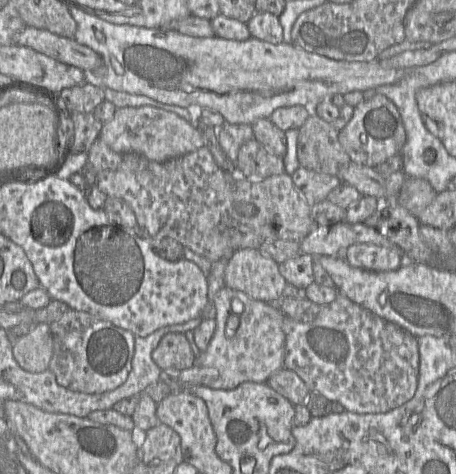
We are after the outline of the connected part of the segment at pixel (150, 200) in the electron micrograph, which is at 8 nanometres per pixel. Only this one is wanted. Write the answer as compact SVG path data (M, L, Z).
M99 136L87 155L88 162L96 171L98 188L108 197L124 200L134 211L137 224L145 228L151 238L173 238L211 263L223 256L231 256L239 249L259 250L265 242L274 240L300 242L319 226L311 217L311 206L295 187L290 175L283 173L263 180L250 181L240 177L237 171L225 173L205 145L165 162L156 162L135 152L115 152Z

